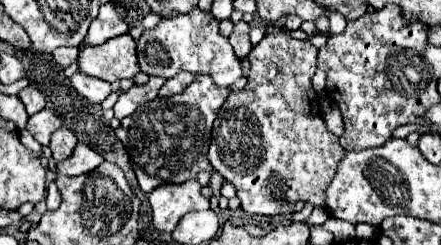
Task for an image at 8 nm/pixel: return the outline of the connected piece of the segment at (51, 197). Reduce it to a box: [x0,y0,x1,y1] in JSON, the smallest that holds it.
[46,182,61,210]

